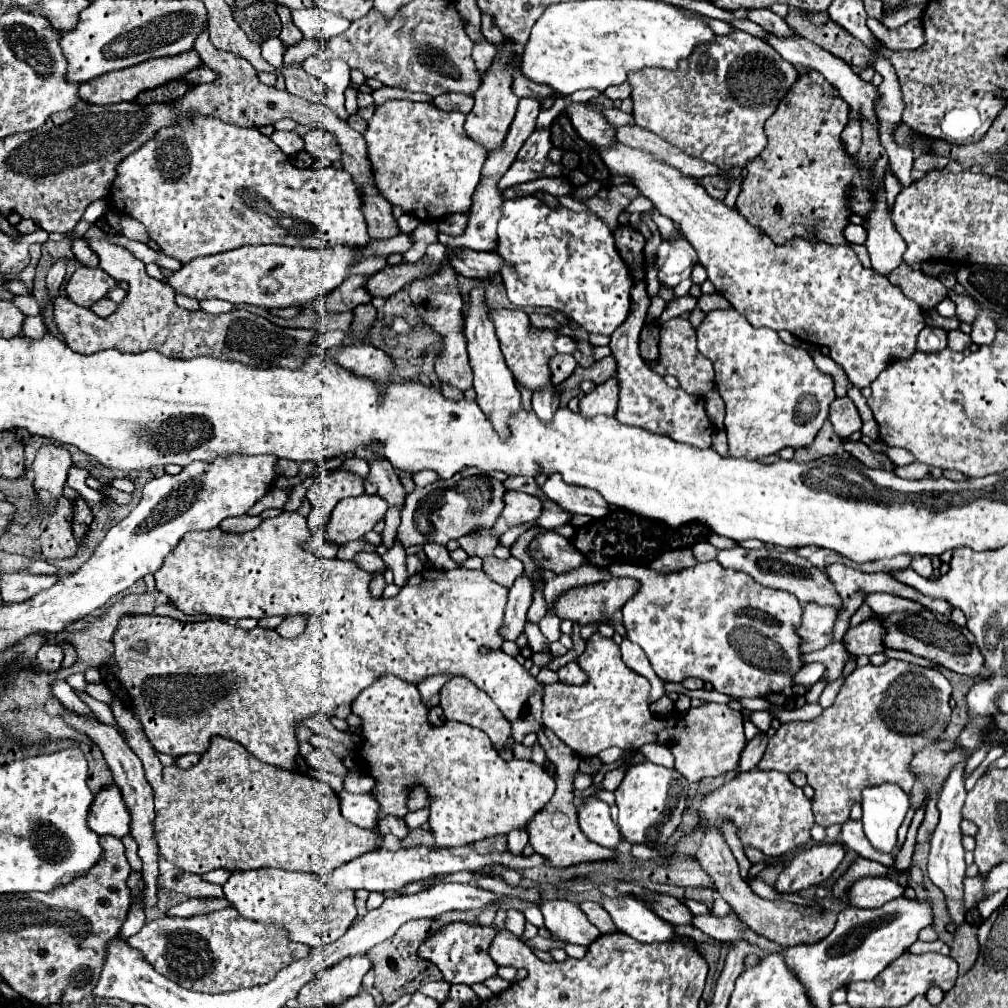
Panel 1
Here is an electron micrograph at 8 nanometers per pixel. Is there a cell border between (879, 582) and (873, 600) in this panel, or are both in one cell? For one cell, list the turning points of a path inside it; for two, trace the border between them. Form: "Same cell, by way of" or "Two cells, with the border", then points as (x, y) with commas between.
Two cells, with the border (865, 603), (866, 596), (875, 593), (890, 593), (891, 595), (898, 595), (899, 597), (920, 603), (922, 606), (930, 609), (930, 612)

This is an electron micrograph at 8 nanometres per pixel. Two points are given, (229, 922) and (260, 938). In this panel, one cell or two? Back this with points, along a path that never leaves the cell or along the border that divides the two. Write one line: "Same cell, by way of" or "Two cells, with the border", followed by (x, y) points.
Same cell, by way of (246, 929)

